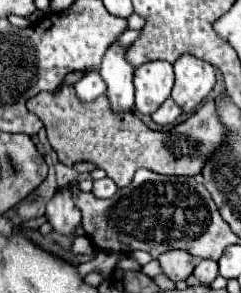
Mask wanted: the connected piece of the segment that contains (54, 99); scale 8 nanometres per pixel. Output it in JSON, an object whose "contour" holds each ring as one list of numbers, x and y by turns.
{"contour":[[61,85,57,91,39,93,27,103,27,109,43,121,47,139,63,165,71,167,81,161,93,161,107,171,117,187,127,187,141,167,161,175,197,175,205,159,209,159,225,139,225,127,217,123,215,101,207,101,171,131,153,131,135,113,115,113,105,95,91,103,81,101,73,85]]}

